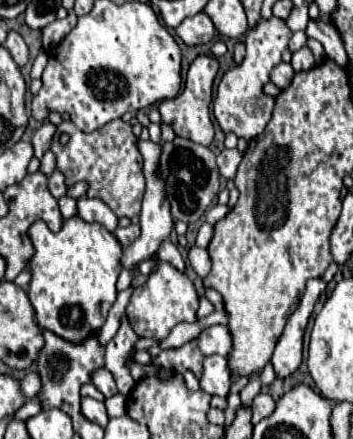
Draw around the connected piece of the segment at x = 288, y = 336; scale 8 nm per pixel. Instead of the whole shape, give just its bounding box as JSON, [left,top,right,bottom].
[272,279,326,379]

